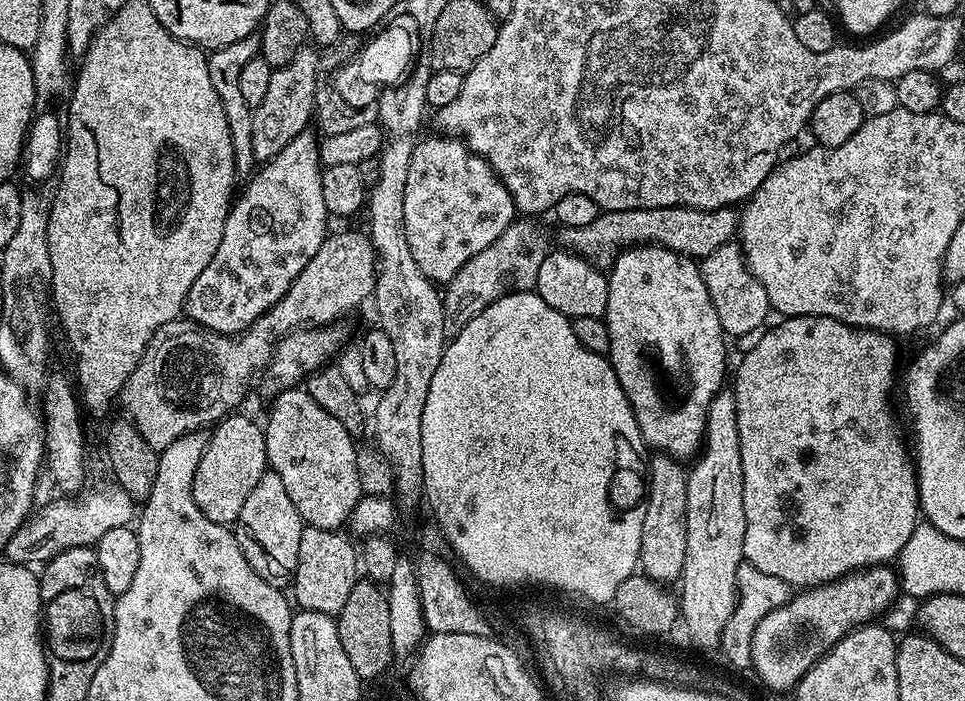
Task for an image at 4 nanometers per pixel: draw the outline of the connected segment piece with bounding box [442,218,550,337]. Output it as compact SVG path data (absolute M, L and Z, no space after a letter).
M517 218L482 254L474 254L442 292L444 301L444 330L449 337L457 336L486 306L510 292L531 292L538 282L538 269L547 258L550 245L541 221Z

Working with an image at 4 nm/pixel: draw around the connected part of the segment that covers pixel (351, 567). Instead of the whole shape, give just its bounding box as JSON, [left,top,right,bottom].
[294,527,358,617]

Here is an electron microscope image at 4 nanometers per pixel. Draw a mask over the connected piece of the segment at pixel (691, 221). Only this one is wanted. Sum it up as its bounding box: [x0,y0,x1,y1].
[560,207,740,270]

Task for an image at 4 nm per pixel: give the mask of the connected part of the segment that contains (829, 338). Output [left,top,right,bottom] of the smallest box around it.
[731,316,922,590]

